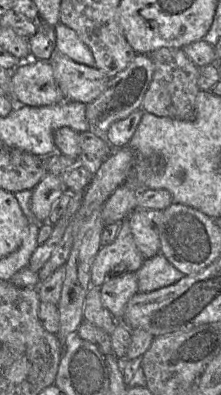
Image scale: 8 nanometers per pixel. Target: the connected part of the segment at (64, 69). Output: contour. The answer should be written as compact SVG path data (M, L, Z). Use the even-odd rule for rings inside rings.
M56 48L48 61L66 101L88 104L104 91L109 80L102 71L74 62Z

